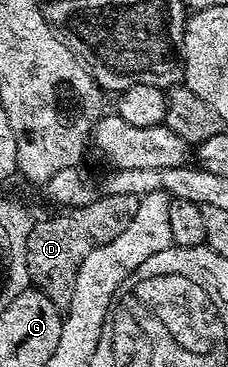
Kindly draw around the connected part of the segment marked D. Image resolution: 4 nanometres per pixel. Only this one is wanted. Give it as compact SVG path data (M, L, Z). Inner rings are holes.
M103 193L96 201L92 201L92 205L62 209L57 212L59 215L54 215L51 219L38 219L33 224L27 239L27 267L31 284L37 290L45 293L59 309L69 307L72 301L72 291L76 285L76 273L80 269L84 257L88 257L88 253L92 253L92 249L112 241L112 237L120 237L120 233L124 233L124 229L128 229L128 221L132 221L132 217L136 217L138 201L139 196L136 195Z

